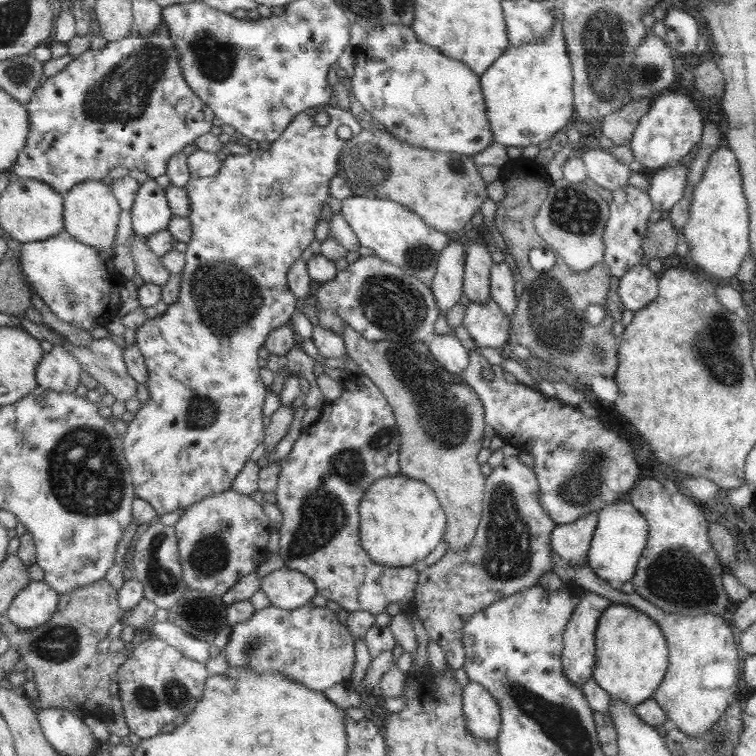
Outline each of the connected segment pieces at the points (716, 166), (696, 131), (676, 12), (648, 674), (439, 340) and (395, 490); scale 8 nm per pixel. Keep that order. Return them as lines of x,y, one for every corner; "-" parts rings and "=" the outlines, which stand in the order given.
726,146
718,147
704,169
703,179
693,190
689,219
683,226
681,238
688,243
690,260
698,270
714,276
717,284
728,283
740,264
750,254
749,210
743,193
737,157
=
680,90
663,92
653,100
648,112
640,117
629,140
629,146
635,160
643,167
661,169
683,162
684,156
701,142
702,135
702,115
694,101
=
670,7
665,13
664,24
667,33
663,41
682,54
691,54
699,43
701,21
695,20
678,7
=
611,603
598,619
595,630
596,664
592,673
612,699
632,706
653,696
668,668
668,645
661,628
645,612
629,604
=
436,334
429,341
437,360
450,372
462,375
471,366
471,351
453,334
=
404,474
381,478
370,487
361,506
364,547
382,565
419,566
445,540
449,517
437,492
426,481

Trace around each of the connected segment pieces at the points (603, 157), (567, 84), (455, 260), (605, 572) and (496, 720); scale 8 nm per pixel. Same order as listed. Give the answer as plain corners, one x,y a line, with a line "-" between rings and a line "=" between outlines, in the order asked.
590,149
581,155
584,161
587,176
590,177
596,185
602,186
612,192
613,190
628,185
630,168
628,165
620,163
612,150
=
553,23
553,30
541,40
513,46
481,76
489,105
490,122
500,144
536,146
562,130
574,112
572,73
563,24
=
452,239
451,245
442,253
439,271
433,280
433,292
441,312
446,316
452,308
466,301
464,284
467,246
=
631,502
609,504
597,511
597,525
587,552
587,566
605,581
631,581
642,551
647,546
647,538
648,523
=
479,682
465,687
465,713
469,729
482,740
495,740
502,732
504,718
501,704
493,692

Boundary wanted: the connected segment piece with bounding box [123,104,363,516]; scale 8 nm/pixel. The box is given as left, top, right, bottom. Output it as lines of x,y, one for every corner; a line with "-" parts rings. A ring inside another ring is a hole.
329,104
321,107
311,108
309,111
302,112
294,122
287,128
270,149
256,149
244,155
231,153
224,161
218,176
208,178
192,178
188,183
187,189
191,192
192,214
189,219
194,227
194,238
189,242
187,260
183,280
181,285
181,296
179,300
170,305
164,315
158,315
154,319
149,319
150,323
141,327
137,331
136,343
140,346
148,364
150,380
148,382
150,399
142,404
135,420
129,424
128,431
123,436
125,440
125,451
127,459
133,469
133,477
137,488
137,496
145,498
154,505
160,516
168,512
192,507
193,504
201,503
207,496
217,495
233,489
233,484
241,474
244,467
252,461
252,454
256,448
266,442
266,398
268,398
268,385
262,378
262,366
260,366
260,352
265,348
267,340
278,328
292,324
292,318
298,310
298,297
290,287
289,272
292,266
298,262
309,248
310,244
316,240
316,228
318,222
324,214
324,204
329,203
333,198
331,193
331,180
340,174
343,151
352,136
360,136
363,133
360,120
352,114
352,111
344,110
339,106
-
327,112
331,118
330,124
319,126
316,124
316,114

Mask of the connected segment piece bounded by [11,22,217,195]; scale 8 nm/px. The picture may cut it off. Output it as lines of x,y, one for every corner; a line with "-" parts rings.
163,22
161,27
152,35
139,36
137,34
127,37
124,40
109,41
106,47
99,50
85,52
80,58
74,59
63,71
60,71
37,88
36,95
30,103
26,104
31,116
31,133
29,143
24,151
21,152
18,162
11,168
16,176
23,179
36,179
52,186
63,195
68,193
80,183
87,180
102,180
106,178
114,168
123,166
128,169
138,169
144,171
152,177
164,176
169,171
169,160
182,152
188,144
196,143
197,140
212,132
217,113
206,104
199,94
193,89
193,85
186,80
185,69
181,63
181,51
177,41
173,39
173,32
167,22

